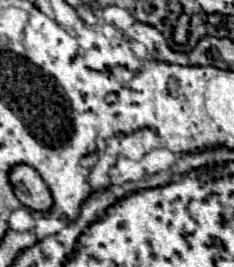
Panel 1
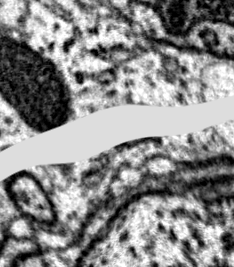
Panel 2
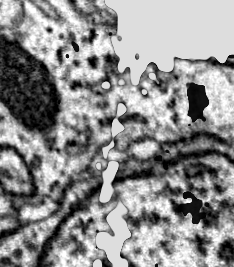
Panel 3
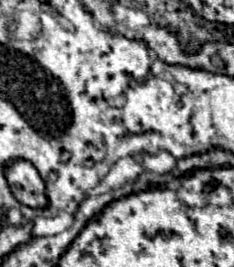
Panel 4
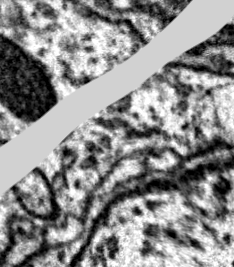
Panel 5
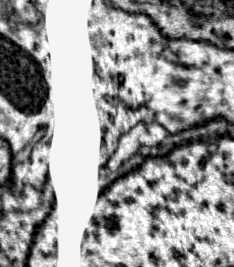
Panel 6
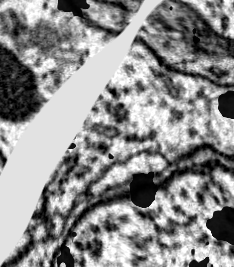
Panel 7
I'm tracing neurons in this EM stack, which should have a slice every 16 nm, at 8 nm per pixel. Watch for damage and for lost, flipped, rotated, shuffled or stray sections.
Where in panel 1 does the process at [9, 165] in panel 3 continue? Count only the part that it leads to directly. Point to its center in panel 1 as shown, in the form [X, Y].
[26, 182]

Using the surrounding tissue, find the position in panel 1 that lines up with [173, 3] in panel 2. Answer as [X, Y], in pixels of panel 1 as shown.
[177, 21]

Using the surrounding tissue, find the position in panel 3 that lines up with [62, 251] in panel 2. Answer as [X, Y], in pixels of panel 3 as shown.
[43, 222]

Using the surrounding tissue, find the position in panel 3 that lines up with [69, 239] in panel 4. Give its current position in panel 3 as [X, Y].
[54, 224]

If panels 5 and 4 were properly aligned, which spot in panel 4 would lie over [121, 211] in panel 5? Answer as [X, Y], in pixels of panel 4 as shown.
[116, 211]

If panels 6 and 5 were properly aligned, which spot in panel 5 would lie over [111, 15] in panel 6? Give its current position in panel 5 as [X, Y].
[87, 20]

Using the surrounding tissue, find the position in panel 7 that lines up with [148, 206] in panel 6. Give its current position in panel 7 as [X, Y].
[134, 236]

